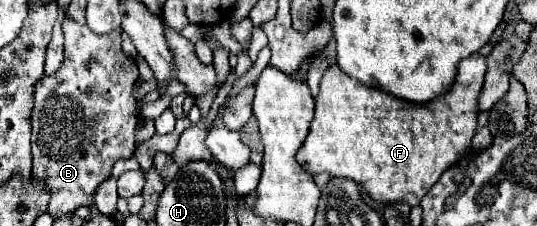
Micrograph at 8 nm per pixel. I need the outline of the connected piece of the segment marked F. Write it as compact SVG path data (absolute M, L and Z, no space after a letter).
M474 54L460 62L454 86L442 96L442 100L432 100L430 104L412 104L400 98L388 96L388 92L378 88L368 88L356 78L346 76L336 64L328 66L324 72L320 94L316 98L316 116L312 120L308 138L298 150L296 160L308 174L328 172L336 178L348 178L364 186L368 196L380 204L406 202L412 208L420 204L420 198L438 182L438 178L454 166L470 148L470 142L478 128L478 96L482 92L486 74L486 60L482 54Z

